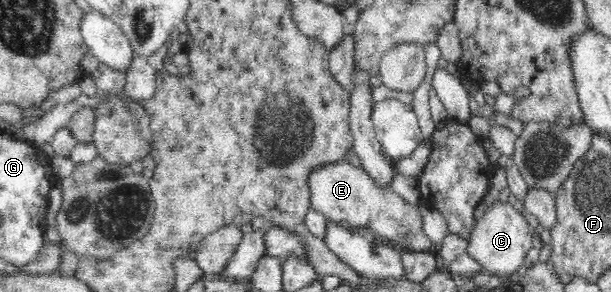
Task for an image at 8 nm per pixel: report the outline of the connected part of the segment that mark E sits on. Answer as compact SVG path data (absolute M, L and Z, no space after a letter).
M344 159L320 166L313 169L313 172L308 176L308 185L310 186L312 209L321 212L327 220L346 224L352 229L360 229L369 235L375 234L377 238L388 242L400 251L429 251L429 248L433 245L429 238L425 236L423 217L419 213L418 207L405 202L399 194L393 191L391 185L380 186L380 184L377 184L375 179L362 166L355 167Z

